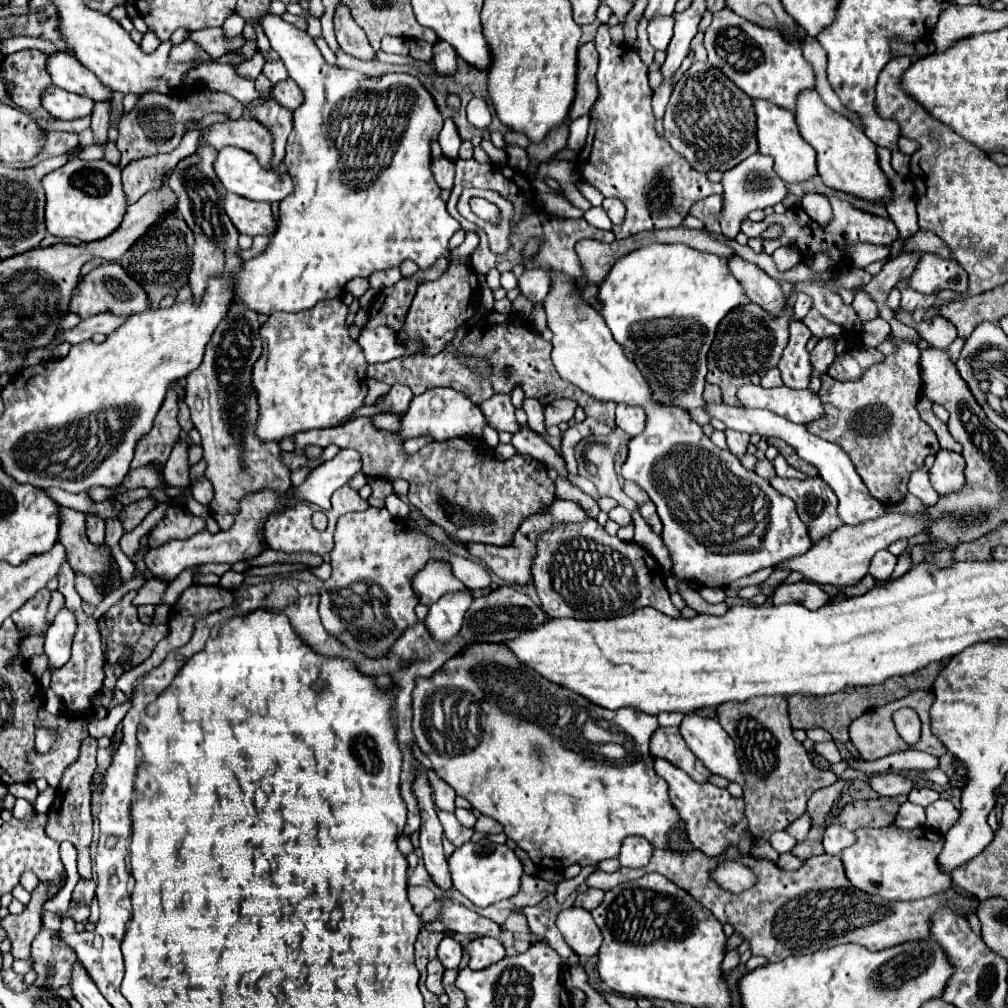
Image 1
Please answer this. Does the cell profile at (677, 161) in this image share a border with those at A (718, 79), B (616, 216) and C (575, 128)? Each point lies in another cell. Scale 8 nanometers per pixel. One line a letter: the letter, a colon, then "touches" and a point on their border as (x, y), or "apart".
A: touches (683, 156)
B: touches (622, 204)
C: touches (587, 133)

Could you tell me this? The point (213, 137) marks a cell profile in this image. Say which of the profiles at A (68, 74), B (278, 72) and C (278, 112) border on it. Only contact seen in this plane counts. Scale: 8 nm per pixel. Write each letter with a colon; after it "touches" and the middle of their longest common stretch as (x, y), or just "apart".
A: apart
B: apart
C: touches (272, 138)

